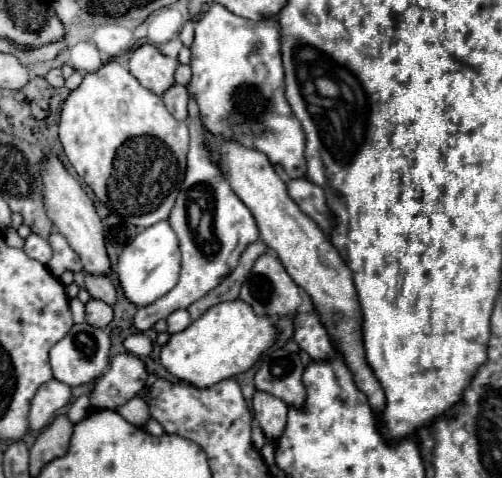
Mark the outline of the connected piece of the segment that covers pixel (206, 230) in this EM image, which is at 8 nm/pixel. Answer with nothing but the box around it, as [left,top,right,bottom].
[135,98,259,332]

